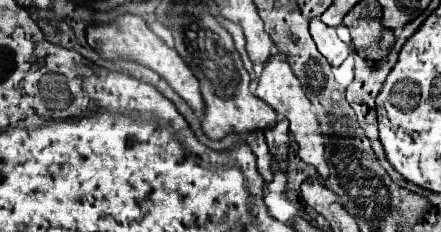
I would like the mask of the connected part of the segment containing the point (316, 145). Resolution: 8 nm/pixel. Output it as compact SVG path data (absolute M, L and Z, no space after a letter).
M278 56L270 58L270 62L264 66L262 76L258 80L256 96L260 100L264 100L268 106L272 106L280 118L286 118L290 122L290 132L294 134L294 138L298 142L298 156L306 164L312 164L322 178L328 178L330 168L328 168L326 158L324 158L324 136L322 136L320 124L312 112L310 100L304 94L304 88L300 88L300 82L296 80L296 76L294 76L294 72L286 60L280 60Z

